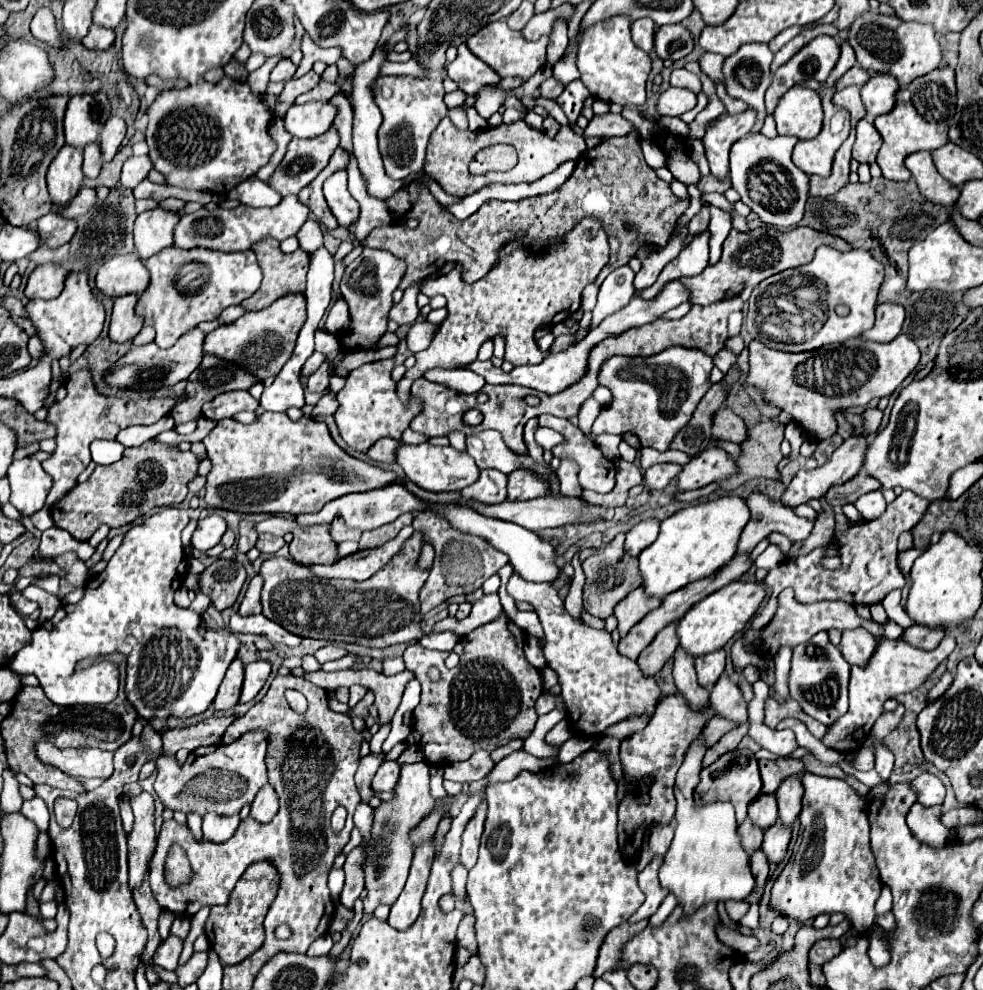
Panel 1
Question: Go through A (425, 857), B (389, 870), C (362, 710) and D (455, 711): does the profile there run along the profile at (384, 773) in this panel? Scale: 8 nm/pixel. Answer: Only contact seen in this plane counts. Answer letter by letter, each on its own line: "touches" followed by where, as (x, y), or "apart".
A: apart
B: touches (397, 779)
C: apart
D: apart

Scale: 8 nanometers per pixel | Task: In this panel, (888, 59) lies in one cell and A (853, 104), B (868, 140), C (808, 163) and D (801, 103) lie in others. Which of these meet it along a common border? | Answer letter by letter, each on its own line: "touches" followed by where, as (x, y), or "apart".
A: apart
B: apart
C: touches (852, 49)
D: apart

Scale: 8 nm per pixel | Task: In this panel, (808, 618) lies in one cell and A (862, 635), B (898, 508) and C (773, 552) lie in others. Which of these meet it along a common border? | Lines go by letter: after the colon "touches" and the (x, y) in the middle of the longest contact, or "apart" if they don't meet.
A: touches (864, 629)
B: touches (802, 603)
C: apart

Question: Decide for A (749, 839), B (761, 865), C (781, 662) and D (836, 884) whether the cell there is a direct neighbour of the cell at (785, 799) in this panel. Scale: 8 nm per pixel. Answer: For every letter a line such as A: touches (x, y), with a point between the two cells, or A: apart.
A: apart
B: apart
C: apart
D: touches (802, 795)

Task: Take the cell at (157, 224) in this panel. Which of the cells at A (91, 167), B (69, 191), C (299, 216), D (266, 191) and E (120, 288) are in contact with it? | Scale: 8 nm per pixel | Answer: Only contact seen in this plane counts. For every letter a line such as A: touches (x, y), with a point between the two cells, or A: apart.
A: apart
B: apart
C: touches (173, 230)
D: apart
E: touches (138, 255)

